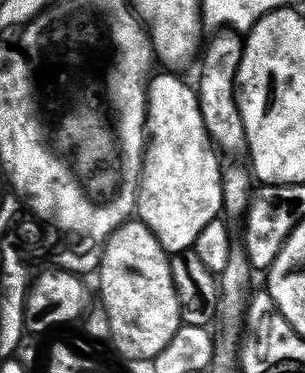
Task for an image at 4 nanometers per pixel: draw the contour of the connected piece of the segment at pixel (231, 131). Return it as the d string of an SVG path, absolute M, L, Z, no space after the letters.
M221 33L207 49L201 65L201 75L197 90L201 105L202 120L212 143L222 152L237 153L246 150L247 137L244 133L244 121L240 115L236 77L239 75L240 63L243 60L244 40L235 33Z

